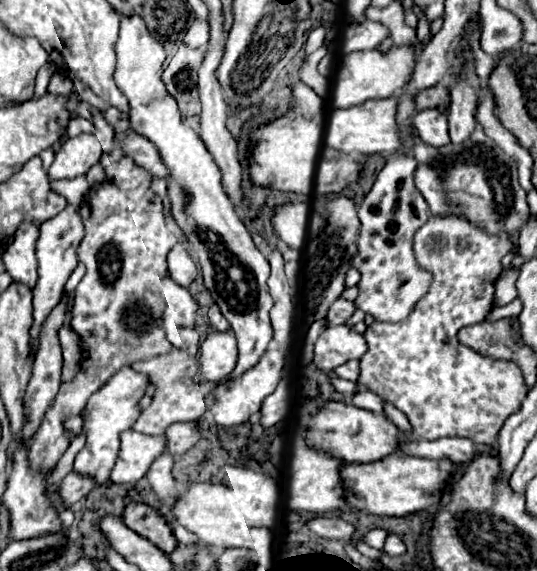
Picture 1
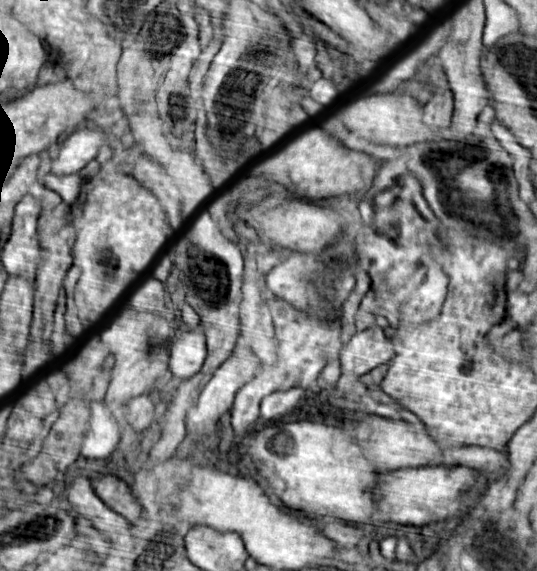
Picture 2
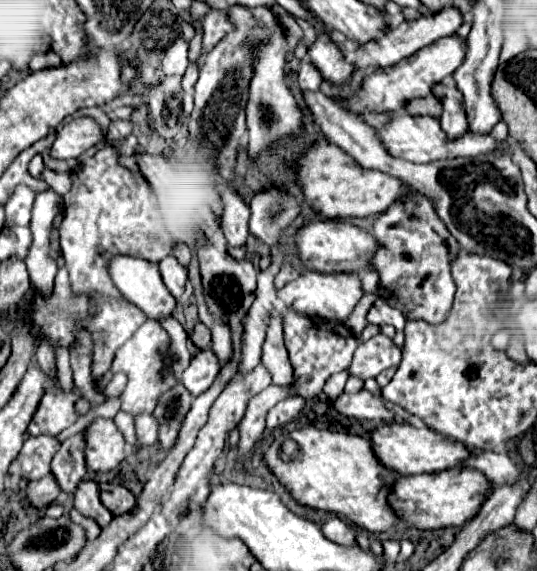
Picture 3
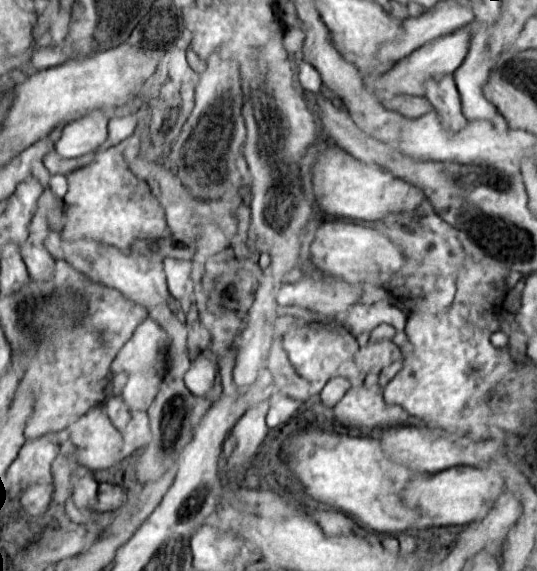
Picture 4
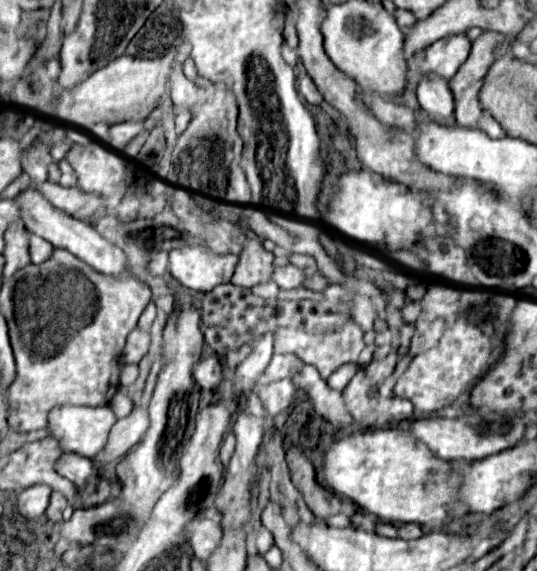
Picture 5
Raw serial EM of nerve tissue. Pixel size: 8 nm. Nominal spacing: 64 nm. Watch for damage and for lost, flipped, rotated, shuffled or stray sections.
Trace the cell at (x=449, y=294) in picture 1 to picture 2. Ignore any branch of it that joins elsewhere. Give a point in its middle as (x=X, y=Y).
(x=443, y=372)

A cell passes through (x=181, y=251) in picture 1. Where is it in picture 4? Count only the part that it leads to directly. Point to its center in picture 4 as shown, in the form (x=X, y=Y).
(x=179, y=272)

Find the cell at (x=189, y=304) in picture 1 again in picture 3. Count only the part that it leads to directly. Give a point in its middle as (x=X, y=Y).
(x=139, y=282)

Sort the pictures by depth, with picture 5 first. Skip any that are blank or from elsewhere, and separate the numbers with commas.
5, 4, 3, 2, 1

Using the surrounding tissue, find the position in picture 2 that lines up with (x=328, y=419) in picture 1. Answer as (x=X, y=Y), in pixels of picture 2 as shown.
(x=353, y=429)

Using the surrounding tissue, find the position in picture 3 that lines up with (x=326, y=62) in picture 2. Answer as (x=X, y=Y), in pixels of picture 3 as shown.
(x=314, y=47)

